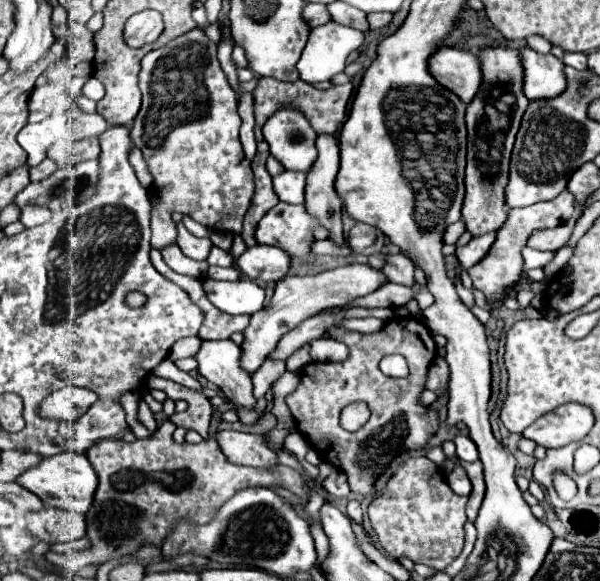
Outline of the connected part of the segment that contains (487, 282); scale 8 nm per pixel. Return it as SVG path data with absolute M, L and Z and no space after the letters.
M568 191L560 193L556 199L552 201L544 201L544 203L534 203L532 207L524 207L524 209L510 209L508 211L508 219L506 223L502 225L502 229L498 231L498 237L496 237L496 243L492 245L490 253L486 255L484 261L480 261L478 265L474 265L472 269L468 269L472 281L474 281L474 287L480 289L484 295L486 295L486 301L490 305L490 311L496 311L502 307L502 299L504 297L504 289L514 285L520 277L520 271L524 267L524 261L522 261L522 247L526 245L526 239L530 237L532 231L536 229L550 229L550 227L558 227L562 223L566 223L574 213L574 207L572 207L572 195Z

